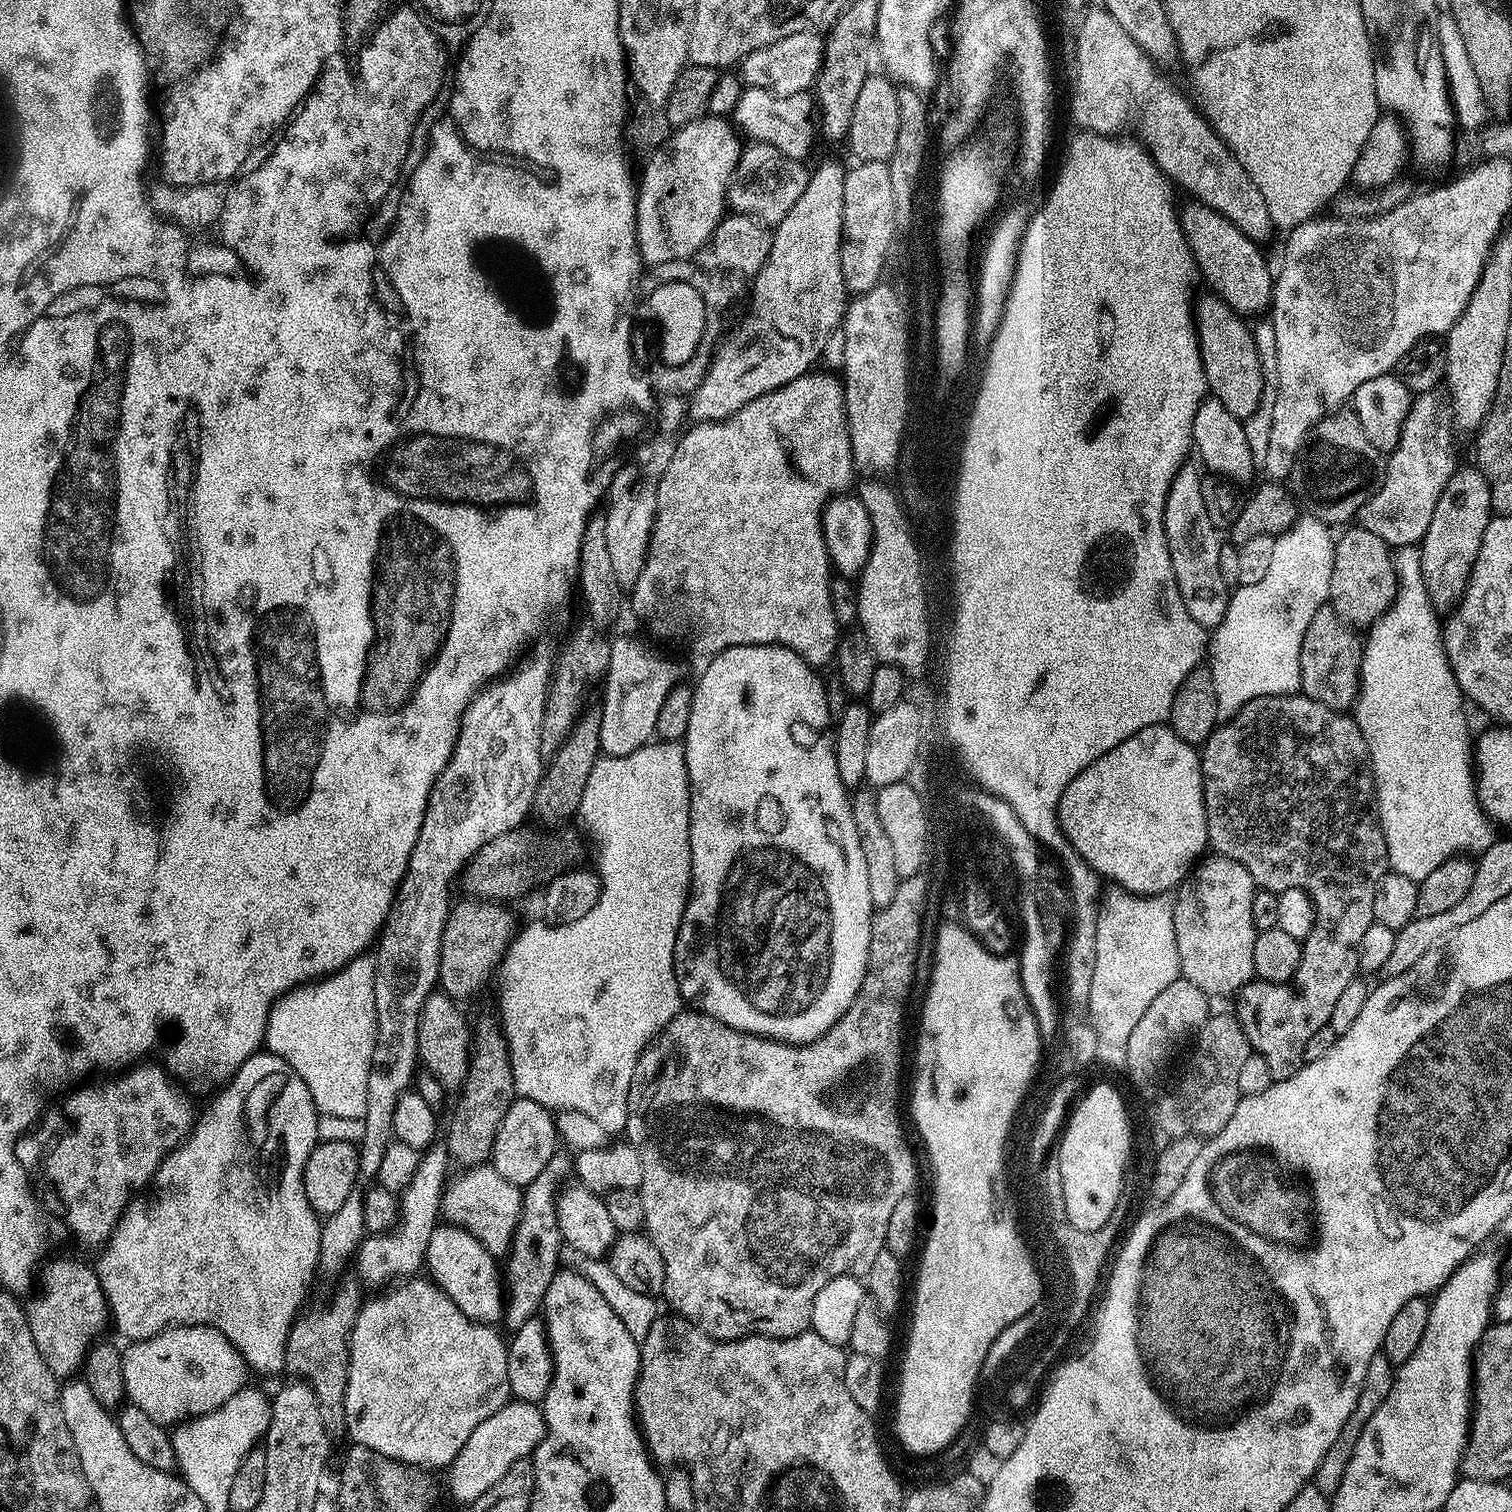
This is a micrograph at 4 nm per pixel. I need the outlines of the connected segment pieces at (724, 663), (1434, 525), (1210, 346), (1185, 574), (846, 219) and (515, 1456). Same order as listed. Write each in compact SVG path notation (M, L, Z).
M739 644L717 652L707 661L700 681L695 681L692 689L692 705L690 706L690 726L686 726L683 738L684 753L686 754L686 770L688 771L688 837L690 838L690 854L692 855L692 883L688 894L688 905L682 914L682 922L678 926L678 938L674 946L674 970L678 978L678 990L681 1001L691 1006L697 1012L705 1012L710 1018L718 1018L718 1022L726 1022L726 1026L734 1026L734 1030L749 1032L755 1036L769 1036L772 1040L785 1040L787 1044L809 1044L818 1039L854 1002L858 990L864 981L868 969L868 955L870 954L870 934L872 933L872 918L874 909L870 898L870 885L866 879L866 861L862 858L862 846L858 846L858 830L854 830L852 817L852 802L849 789L838 778L838 762L834 762L834 723L827 713L825 681L817 669L811 668L798 653L781 644Z
M1457 467L1450 482L1446 482L1446 490L1442 490L1438 506L1434 506L1434 518L1430 518L1430 526L1426 526L1426 534L1418 545L1426 590L1440 614L1451 613L1464 596L1482 546L1482 534L1486 534L1486 526L1494 515L1490 486L1479 467L1471 467Z
M1215 294L1207 295L1202 297L1201 300L1199 297L1195 301L1194 315L1196 318L1196 336L1200 340L1202 366L1206 374L1208 390L1218 402L1222 402L1222 406L1226 406L1226 410L1230 410L1230 414L1234 414L1243 422L1247 416L1254 414L1254 410L1264 393L1264 368L1260 365L1260 355L1252 337L1252 328L1249 321L1241 316L1239 312L1234 311L1219 296Z
M1192 462L1185 463L1179 474L1170 482L1164 507L1164 533L1170 550L1170 562L1174 566L1174 578L1190 610L1190 618L1206 630L1214 630L1226 614L1230 585L1222 578L1222 569L1218 567L1218 554L1222 543L1221 533L1210 522L1206 506L1202 502L1201 473L1196 473Z
M861 161L856 167L850 168L844 177L843 184L843 246L840 248L840 265L842 266L844 284L849 293L859 294L872 289L881 281L882 268L886 256L892 246L898 225L895 220L894 199L892 195L890 170L887 161Z
M517 1399L503 1404L497 1412L490 1414L490 1418L486 1418L486 1422L478 1422L474 1434L466 1438L466 1446L462 1446L447 1469L449 1494L458 1503L471 1506L479 1496L486 1494L486 1490L490 1490L490 1486L494 1486L494 1482L498 1482L498 1478L502 1478L502 1474L506 1474L506 1470L510 1470L510 1466L514 1466L514 1462L531 1457L542 1442L545 1431L540 1404Z

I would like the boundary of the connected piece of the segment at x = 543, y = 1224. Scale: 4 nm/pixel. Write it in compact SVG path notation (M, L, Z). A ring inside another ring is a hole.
M564 1150L557 1151L556 1155L550 1158L550 1162L546 1162L546 1170L542 1170L542 1174L538 1174L538 1178L534 1178L534 1182L530 1182L523 1189L524 1205L520 1211L520 1221L516 1233L512 1235L512 1246L506 1253L508 1268L506 1264L502 1272L506 1285L502 1324L503 1327L508 1327L508 1330L520 1328L533 1320L543 1309L546 1290L550 1290L550 1282L561 1267L560 1248L563 1249L565 1243L556 1217L556 1184L563 1185L573 1171L573 1157L567 1154L569 1155Z

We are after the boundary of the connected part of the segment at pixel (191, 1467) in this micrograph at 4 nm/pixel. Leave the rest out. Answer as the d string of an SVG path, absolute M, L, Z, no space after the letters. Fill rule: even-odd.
M245 1386L234 1394L218 1410L207 1412L204 1416L193 1416L190 1422L175 1425L171 1433L172 1449L176 1455L176 1468L186 1483L192 1481L192 1472L222 1472L224 1460L234 1454L235 1464L240 1457L257 1447L270 1426L272 1402L269 1393L260 1388Z

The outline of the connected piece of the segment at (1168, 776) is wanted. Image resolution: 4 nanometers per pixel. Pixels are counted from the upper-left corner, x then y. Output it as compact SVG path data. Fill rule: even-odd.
M1167 723L1146 726L1142 730L1138 730L1138 734L1126 738L1126 742L1114 746L1114 750L1102 754L1102 758L1098 758L1093 764L1086 766L1086 770L1082 770L1082 774L1078 774L1074 778L1074 782L1070 782L1070 786L1066 786L1056 811L1056 819L1060 821L1060 830L1064 834L1065 841L1070 845L1071 851L1073 848L1080 855L1077 857L1105 881L1107 879L1112 880L1108 882L1111 882L1115 887L1125 888L1135 896L1159 896L1171 893L1173 889L1183 884L1185 876L1192 871L1197 861L1205 855L1204 848L1209 847L1200 753L1193 745L1183 741Z

